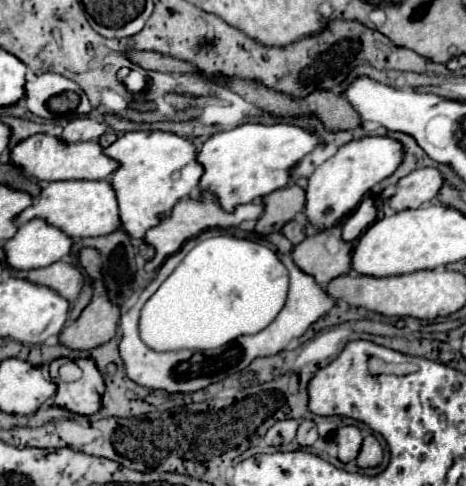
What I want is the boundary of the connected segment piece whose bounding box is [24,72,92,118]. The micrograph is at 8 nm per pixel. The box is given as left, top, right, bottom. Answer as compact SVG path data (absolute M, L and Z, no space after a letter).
M48 72L44 76L38 76L32 82L26 82L26 98L24 100L26 100L26 106L28 106L28 110L32 114L36 114L40 118L54 118L56 114L52 114L48 110L46 102L52 96L62 94L62 92L68 92L68 90L70 92L76 92L80 96L80 106L76 108L76 116L88 114L92 110L92 106L90 106L88 98L86 98L84 90L76 82L72 82L72 80L68 80L68 78L60 76L60 74L52 74L52 72Z

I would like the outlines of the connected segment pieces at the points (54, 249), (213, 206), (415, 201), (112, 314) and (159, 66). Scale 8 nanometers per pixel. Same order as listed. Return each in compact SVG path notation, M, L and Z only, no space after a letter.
M36 218L18 228L18 232L2 246L6 264L14 270L44 268L70 254L72 238L44 220Z
M202 194L200 198L190 198L190 200L186 200L186 202L176 204L176 206L172 208L170 216L164 216L164 214L162 214L162 216L160 216L160 224L154 226L154 228L150 228L150 230L146 232L146 236L144 236L144 242L154 248L154 258L146 260L144 270L146 270L148 274L152 274L154 270L158 270L158 268L162 266L162 262L164 262L168 256L172 256L174 252L178 252L178 250L182 248L182 244L184 244L186 240L190 240L192 236L198 236L200 232L204 232L204 230L208 230L208 228L234 228L234 226L238 226L238 224L244 222L244 220L256 220L256 218L260 218L262 210L264 210L264 208L260 206L260 202L250 202L250 204L244 204L244 206L236 206L234 212L224 212L224 210L216 204L216 200L214 200L212 194Z
M420 168L396 182L396 194L390 198L390 208L396 212L418 208L436 198L442 186L442 174L436 168Z
M98 284L92 292L90 304L82 310L80 318L74 324L62 328L58 340L70 350L92 350L116 334L118 318L120 308L110 304L104 286Z
M136 52L136 54L132 54L130 60L140 64L146 70L158 70L158 72L192 72L194 70L192 64L180 62L176 58L152 54L152 52Z

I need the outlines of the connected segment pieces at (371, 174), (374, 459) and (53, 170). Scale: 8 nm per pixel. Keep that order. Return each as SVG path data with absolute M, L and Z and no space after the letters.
M368 136L344 144L332 158L320 164L308 178L306 186L306 208L304 214L310 226L320 232L332 228L336 222L344 220L362 202L364 194L376 186L380 180L388 178L402 162L400 142L386 136Z
M366 436L362 442L362 448L356 456L356 464L360 468L374 468L382 462L382 446L376 440L376 436Z
M34 134L22 142L18 142L10 150L10 162L22 170L24 176L30 176L38 182L54 182L54 180L106 180L112 170L116 170L116 162L108 158L100 144L96 142L74 142L64 144L56 136Z

